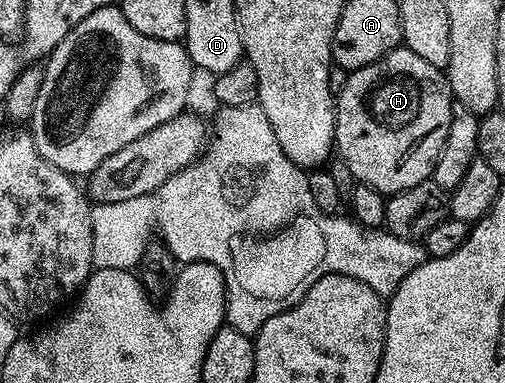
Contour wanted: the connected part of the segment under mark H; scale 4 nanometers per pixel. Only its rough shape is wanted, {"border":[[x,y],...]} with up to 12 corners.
{"border":[[405,45],[349,72],[334,146],[389,197],[452,125],[443,68]]}

